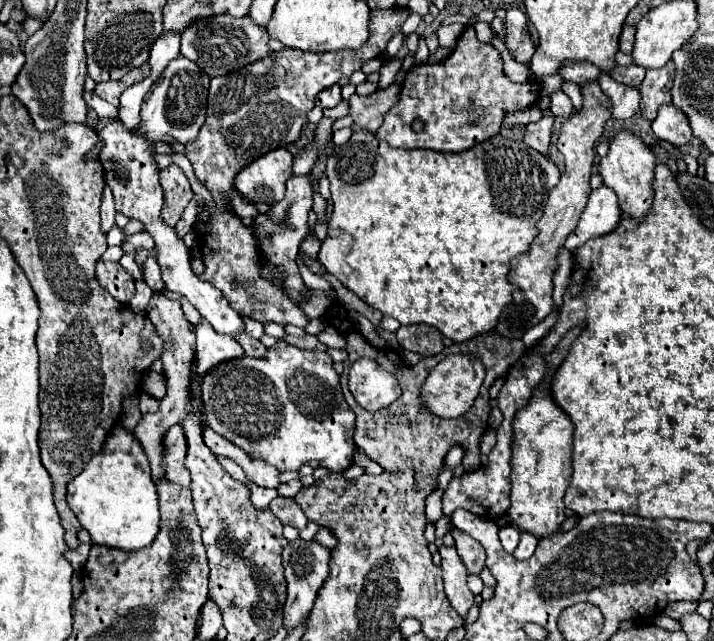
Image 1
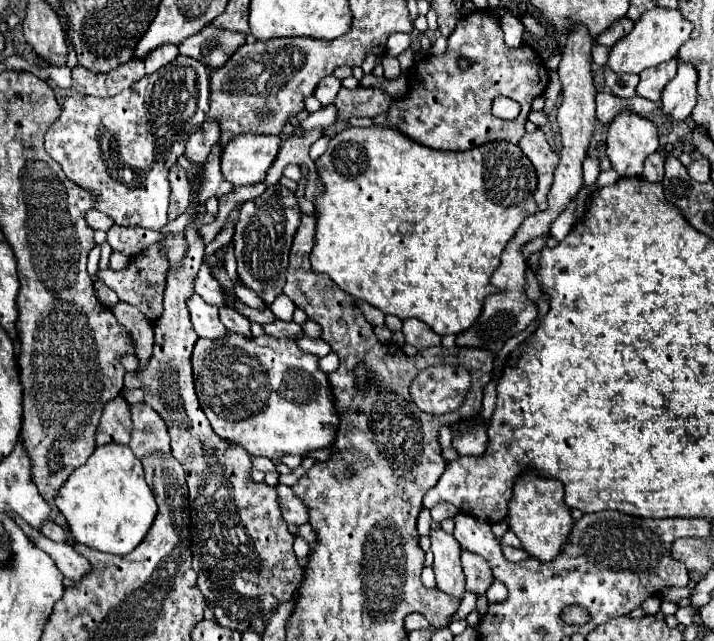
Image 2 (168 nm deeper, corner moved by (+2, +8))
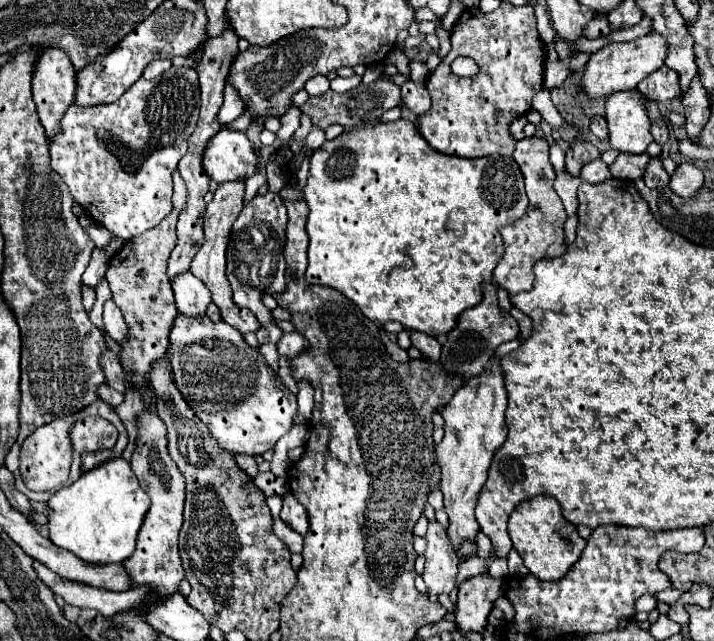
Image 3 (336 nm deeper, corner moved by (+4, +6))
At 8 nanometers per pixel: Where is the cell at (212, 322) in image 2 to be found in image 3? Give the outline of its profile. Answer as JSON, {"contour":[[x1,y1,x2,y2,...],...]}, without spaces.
{"contour":[[190,270,180,272,172,278,172,290,176,296,176,306,182,314,206,314,206,308,212,302,210,290]]}

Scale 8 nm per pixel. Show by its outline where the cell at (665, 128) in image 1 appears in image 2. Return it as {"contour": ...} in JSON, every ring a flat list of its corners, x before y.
{"contour":[[680,64,678,74,666,84,662,92,662,112,676,122,684,122,696,106,696,72,690,64]]}

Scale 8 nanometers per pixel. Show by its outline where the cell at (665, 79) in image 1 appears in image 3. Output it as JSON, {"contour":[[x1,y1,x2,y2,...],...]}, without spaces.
{"contour":[[662,66,654,74,650,74,644,82,640,82,638,90,654,102,670,102,672,98,678,98,682,88,678,82,678,74,674,70,668,70]]}

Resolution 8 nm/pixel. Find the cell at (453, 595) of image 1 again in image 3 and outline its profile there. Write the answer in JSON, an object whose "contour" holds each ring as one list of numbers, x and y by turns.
{"contour":[[436,520,428,522,428,534,426,534,426,570,422,574,428,592,434,596,450,594,450,590,456,584,458,574,458,562,456,554,452,554,452,546,448,546,448,536,442,524]]}

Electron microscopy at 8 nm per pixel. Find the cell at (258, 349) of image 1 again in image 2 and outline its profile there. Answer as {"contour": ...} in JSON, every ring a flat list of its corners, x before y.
{"contour":[[222,308,220,320,222,320,222,324,224,324,230,332,236,332,236,334,246,336,246,338,252,336,252,332,250,332,250,320,248,320,244,314,236,312,234,308]]}

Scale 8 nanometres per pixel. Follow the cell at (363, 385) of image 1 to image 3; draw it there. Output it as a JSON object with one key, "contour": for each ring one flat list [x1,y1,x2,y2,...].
{"contour":[[178,314,170,330,170,346,166,354,176,388,180,390,192,412,208,426,220,448,248,456,264,454,266,450,272,450,280,436,284,436,292,428,292,418,298,410,296,396,292,396,290,390,274,378,268,366,260,366,264,364,260,352,250,348,244,336,226,322,212,322,208,316]]}

